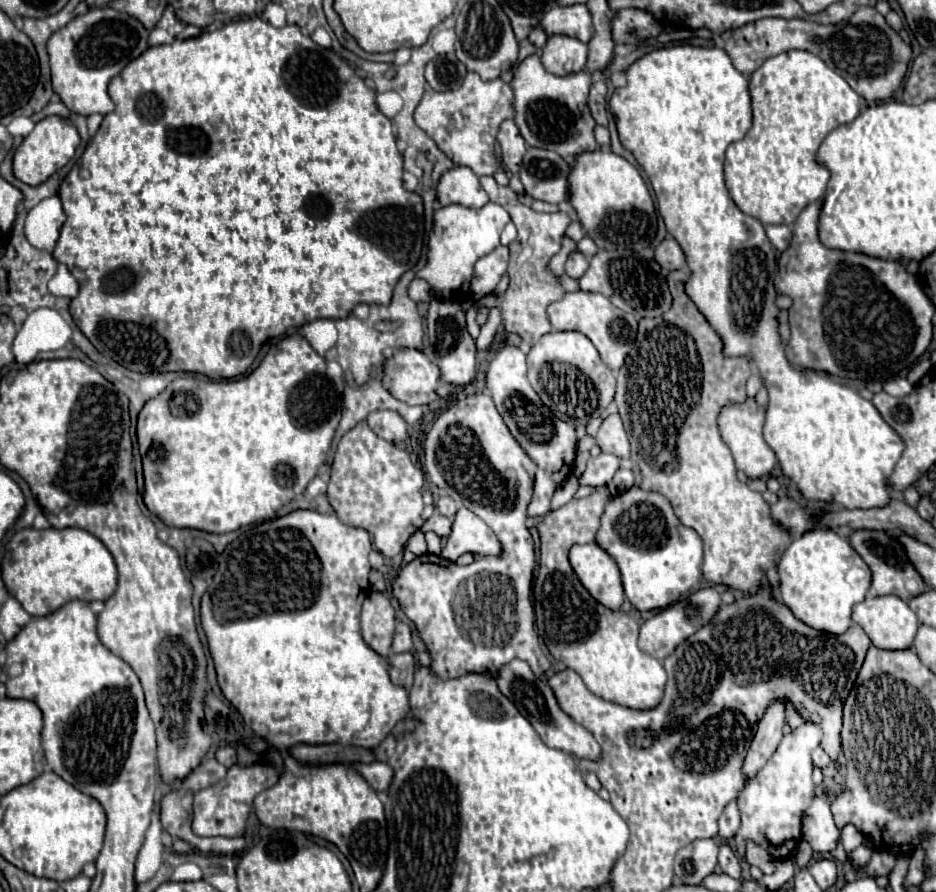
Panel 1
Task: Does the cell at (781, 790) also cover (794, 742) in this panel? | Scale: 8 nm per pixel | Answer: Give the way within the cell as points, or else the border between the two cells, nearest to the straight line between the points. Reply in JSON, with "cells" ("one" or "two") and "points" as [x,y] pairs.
{"cells":"one","points":[[790,761]]}

